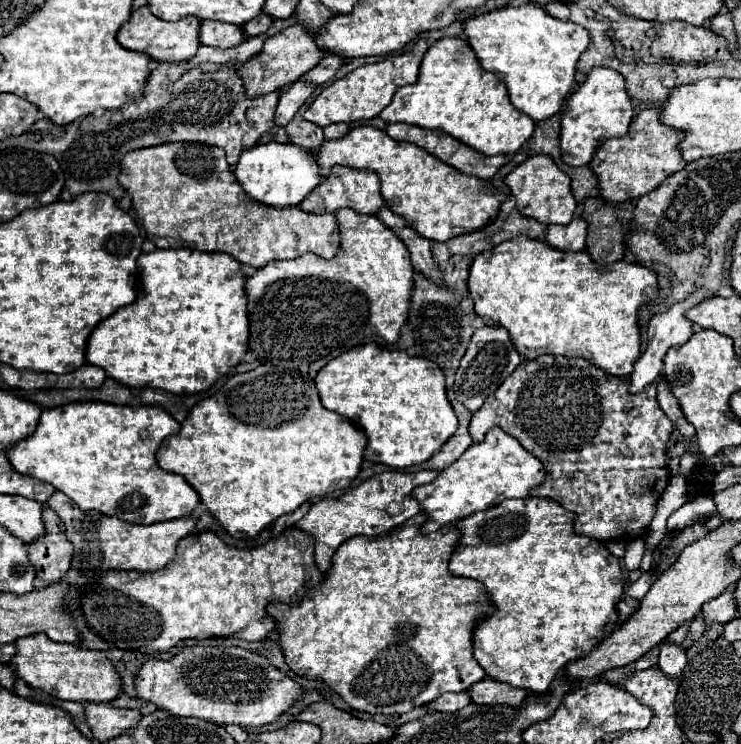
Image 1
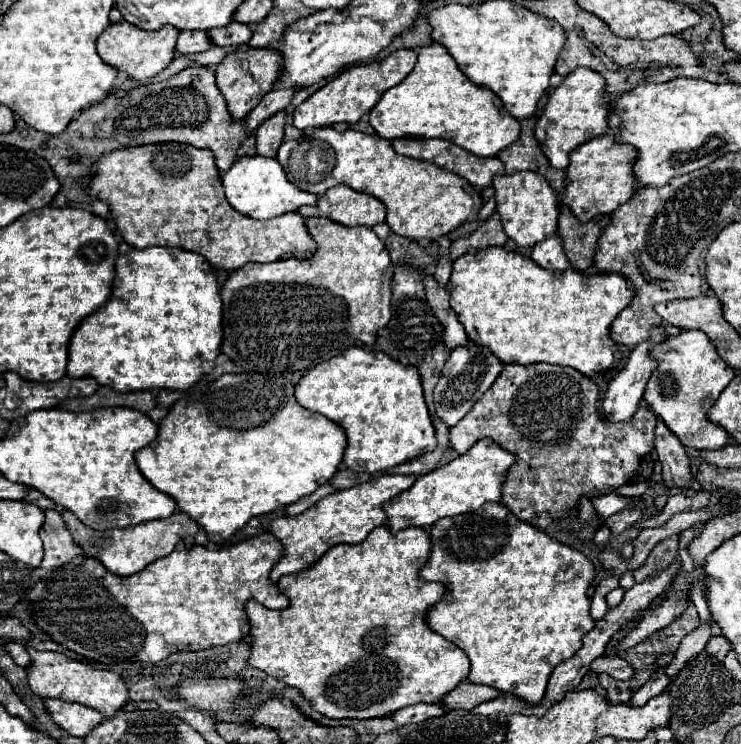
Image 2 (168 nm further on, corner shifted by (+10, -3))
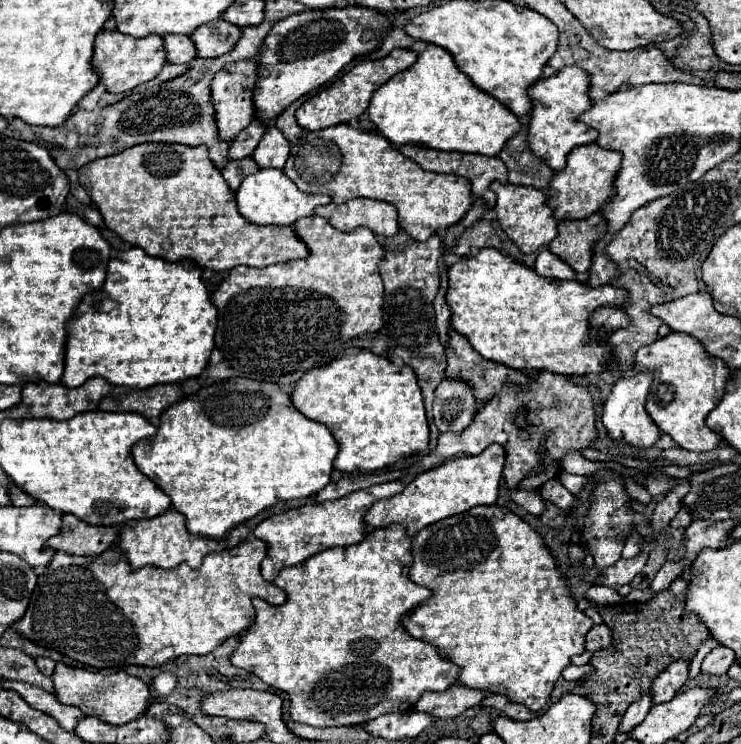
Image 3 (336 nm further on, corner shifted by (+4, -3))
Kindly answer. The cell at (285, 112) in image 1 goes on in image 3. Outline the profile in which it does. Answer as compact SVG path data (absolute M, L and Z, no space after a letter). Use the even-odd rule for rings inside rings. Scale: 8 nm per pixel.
M270 125L254 151L254 161L258 163L260 169L268 169L268 167L282 169L288 155L290 155L288 139L284 137L284 133L278 127Z

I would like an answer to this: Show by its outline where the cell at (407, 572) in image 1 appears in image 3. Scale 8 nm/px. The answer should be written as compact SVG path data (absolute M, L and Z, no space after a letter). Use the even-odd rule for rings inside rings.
M390 525L390 527L380 527L380 529L372 529L370 535L358 543L358 545L350 545L350 547L342 547L342 549L326 549L318 555L314 555L312 559L294 565L294 567L284 567L280 571L280 575L274 579L274 583L286 591L288 599L284 605L270 605L262 599L252 599L252 605L256 609L256 619L252 623L252 627L242 635L240 639L240 647L232 653L232 665L242 667L254 675L258 675L264 683L272 685L274 689L286 691L290 695L290 715L294 721L306 723L306 725L314 725L314 727L338 727L338 725L364 725L366 721L372 721L384 713L396 713L396 711L406 711L410 707L416 705L416 701L420 699L422 693L426 691L446 691L448 687L452 687L458 681L458 665L452 663L450 659L442 657L442 653L438 651L438 647L434 647L432 643L424 641L424 639L414 639L404 627L402 627L402 619L404 615L408 615L412 609L416 609L420 603L428 601L432 597L432 591L428 591L422 585L412 583L410 579L410 567L412 567L412 537L406 533L404 525Z

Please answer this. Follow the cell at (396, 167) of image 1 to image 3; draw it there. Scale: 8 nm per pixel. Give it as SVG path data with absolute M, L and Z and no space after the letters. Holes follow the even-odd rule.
M346 123L304 133L282 169L300 191L330 195L334 203L354 197L370 197L392 203L398 209L398 225L416 241L456 225L472 209L472 185L468 179L446 173L422 171L418 163L402 155L386 137L374 131L354 129Z

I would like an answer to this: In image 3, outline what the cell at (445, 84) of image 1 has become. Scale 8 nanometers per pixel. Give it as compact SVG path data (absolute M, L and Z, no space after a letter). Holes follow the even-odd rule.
M428 45L418 61L384 83L370 101L370 121L394 145L422 145L440 151L462 151L480 155L498 155L504 143L518 133L518 117L498 99L480 91L466 73L462 73L450 51Z

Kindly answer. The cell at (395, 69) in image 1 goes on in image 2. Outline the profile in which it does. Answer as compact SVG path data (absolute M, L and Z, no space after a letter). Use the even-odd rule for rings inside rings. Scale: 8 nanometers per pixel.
M398 49L388 57L384 57L382 61L348 67L344 73L328 81L322 89L318 89L302 105L294 109L294 125L300 131L304 131L304 129L316 129L336 123L356 123L364 113L368 113L380 101L384 91L398 85L414 69L414 63L416 63L416 53L412 49Z

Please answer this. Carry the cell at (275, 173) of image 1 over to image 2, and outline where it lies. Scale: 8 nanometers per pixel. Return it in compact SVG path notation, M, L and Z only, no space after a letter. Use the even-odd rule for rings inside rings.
M260 155L238 159L232 165L232 169L224 173L222 185L226 191L228 203L238 213L244 213L246 217L252 217L252 219L272 219L290 211L298 211L302 205L316 205L318 201L316 195L300 191L286 179L286 173L282 171L282 165L278 163L278 159L260 157Z

